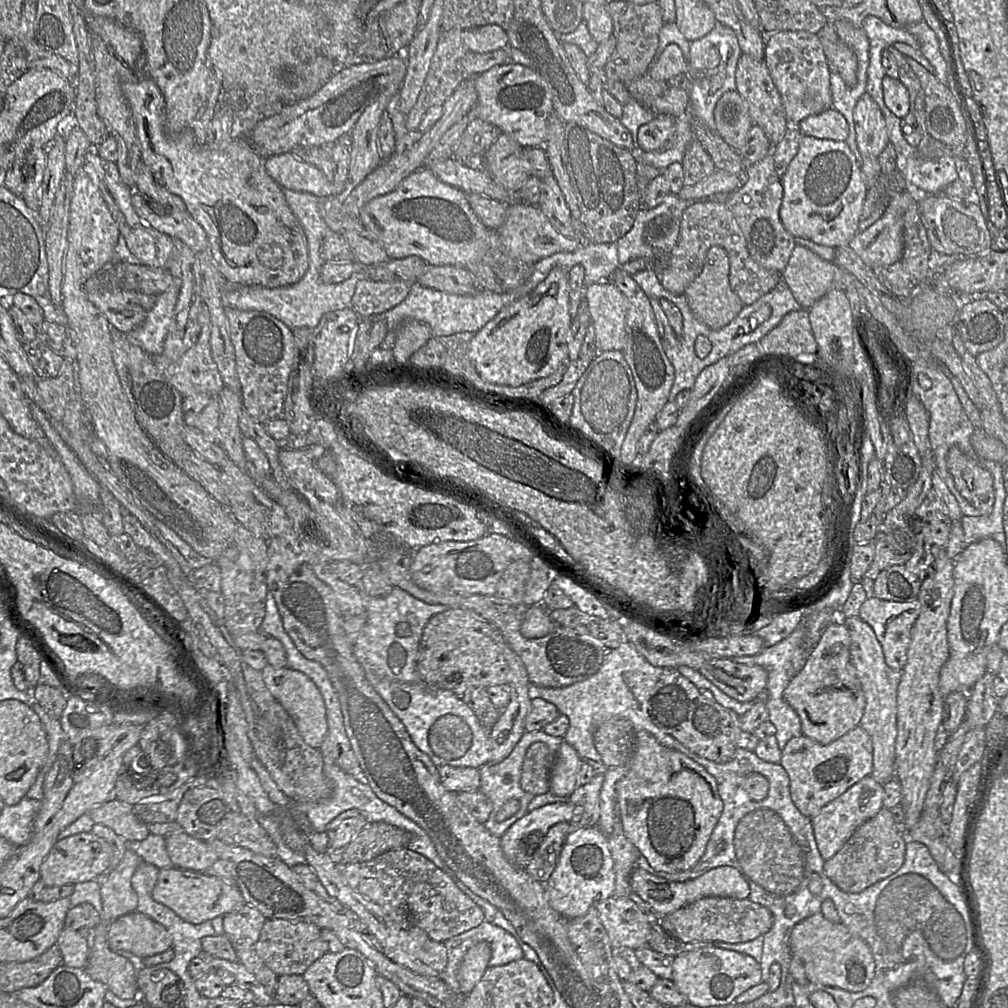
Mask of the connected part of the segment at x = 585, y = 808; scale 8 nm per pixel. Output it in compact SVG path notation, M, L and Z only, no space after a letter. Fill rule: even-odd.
M596 774L590 782L578 786L568 797L575 805L571 827L598 827L600 817L600 791L604 774Z

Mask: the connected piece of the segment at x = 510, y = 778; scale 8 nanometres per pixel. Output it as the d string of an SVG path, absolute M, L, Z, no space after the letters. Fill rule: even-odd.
M542 730L535 732L525 732L507 758L499 763L487 763L479 768L479 791L482 792L492 804L491 813L488 820L484 823L484 826L491 834L499 839L514 822L516 822L529 812L527 806L529 802L534 798L534 795L527 793L522 789L520 785L520 778L526 751L530 745L536 742L545 744L552 752L556 753L563 742L563 738L550 736ZM511 799L517 799L518 801L520 801L521 809L519 809L518 812L510 818L498 823L496 821L496 815L498 811L505 802Z

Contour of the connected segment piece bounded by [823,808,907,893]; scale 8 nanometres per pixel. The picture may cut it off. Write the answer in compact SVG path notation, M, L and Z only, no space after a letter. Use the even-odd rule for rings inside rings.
M882 808L863 823L843 847L823 866L823 873L842 891L860 893L869 886L893 875L903 865L907 842L895 824L890 809Z

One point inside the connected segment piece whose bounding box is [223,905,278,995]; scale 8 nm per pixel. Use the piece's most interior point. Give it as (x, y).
(243, 927)

